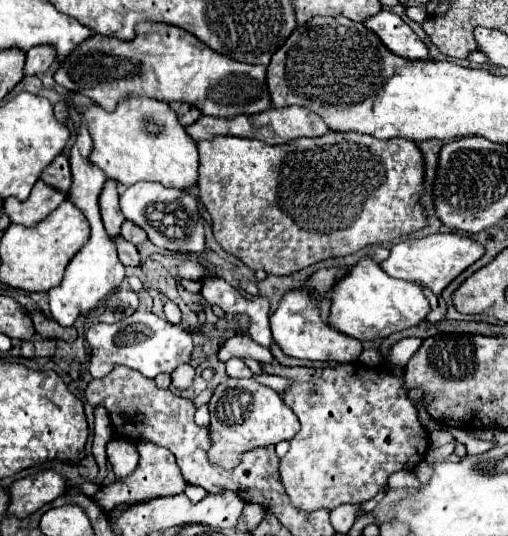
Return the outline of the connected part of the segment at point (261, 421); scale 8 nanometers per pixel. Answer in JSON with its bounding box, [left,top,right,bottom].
[208,379,298,469]

